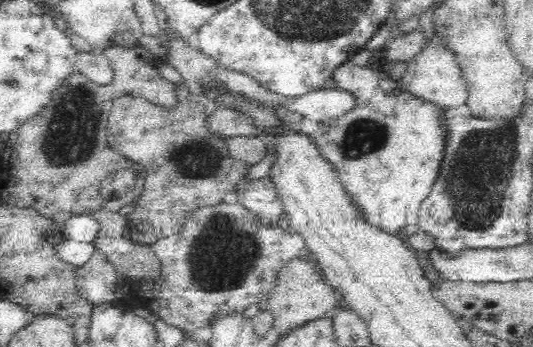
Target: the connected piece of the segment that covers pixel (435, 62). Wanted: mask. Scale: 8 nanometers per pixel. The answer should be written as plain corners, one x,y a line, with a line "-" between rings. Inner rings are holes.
430,34
423,50
408,63
408,67
397,81
400,91
410,93
413,97
430,103
442,111
465,105
468,89
457,60
446,47
440,45
438,37

